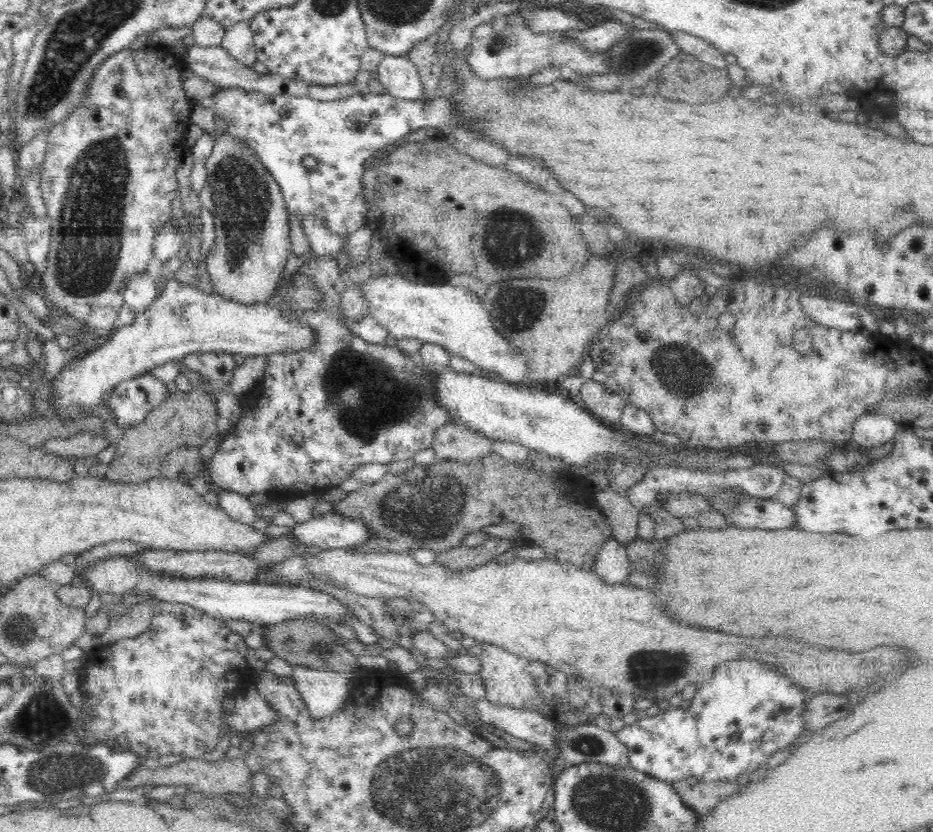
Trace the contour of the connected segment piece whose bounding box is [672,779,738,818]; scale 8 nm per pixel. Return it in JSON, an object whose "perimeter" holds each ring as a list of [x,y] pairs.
{"perimeter":[[[686,779],[676,780],[672,782],[675,791],[680,795],[682,802],[686,806],[689,806],[696,816],[706,816],[714,808],[716,802],[720,802],[722,798],[728,798],[730,794],[734,794],[738,790],[738,783],[734,781],[732,784],[728,784],[728,781],[700,781],[698,780],[696,784],[689,784]]]}

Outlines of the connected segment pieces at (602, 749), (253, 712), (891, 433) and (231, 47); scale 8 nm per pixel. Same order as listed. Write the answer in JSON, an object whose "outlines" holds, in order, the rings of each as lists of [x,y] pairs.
{"outlines":[[[[589,721],[570,727],[562,725],[558,733],[557,756],[567,765],[595,762],[615,767],[630,766],[629,748],[607,727],[598,727]]],[[[246,690],[244,694],[240,694],[235,703],[235,708],[230,714],[225,716],[225,726],[232,730],[232,733],[240,734],[241,732],[257,731],[264,725],[271,725],[279,719],[279,714],[266,702],[260,695],[256,694],[256,690]]],[[[865,413],[854,421],[851,444],[859,448],[880,447],[895,439],[901,424],[880,413]]],[[[242,21],[225,31],[221,47],[225,48],[232,59],[242,63],[244,67],[252,67],[258,59],[253,38],[251,21]]]]}

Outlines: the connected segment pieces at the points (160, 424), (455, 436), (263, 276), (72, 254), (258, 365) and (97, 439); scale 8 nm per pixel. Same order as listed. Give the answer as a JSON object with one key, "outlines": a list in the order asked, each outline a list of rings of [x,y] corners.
{"outlines":[[[[199,387],[190,388],[188,392],[168,394],[141,424],[125,430],[123,438],[115,445],[117,452],[104,478],[112,483],[136,485],[159,477],[162,459],[172,449],[186,445],[201,446],[215,435],[218,417],[215,396]]],[[[452,423],[436,430],[432,448],[438,460],[450,459],[468,463],[492,453],[494,440],[468,427]]],[[[214,132],[212,137],[215,143],[211,155],[205,160],[207,179],[198,194],[202,207],[212,213],[215,225],[215,240],[207,255],[206,268],[218,295],[245,305],[266,303],[276,292],[291,246],[285,200],[278,183],[250,147],[234,141],[230,133],[218,135]]],[[[150,44],[140,50],[126,48],[109,57],[92,76],[92,82],[88,86],[86,96],[82,98],[82,106],[72,108],[66,120],[60,124],[54,124],[47,134],[47,148],[44,154],[44,164],[40,181],[40,188],[44,203],[47,207],[47,218],[51,225],[52,244],[50,254],[46,258],[46,270],[37,275],[46,297],[52,302],[53,313],[59,313],[62,309],[64,314],[71,316],[76,321],[81,322],[85,331],[80,331],[72,336],[79,343],[74,345],[80,347],[79,354],[72,360],[80,360],[84,355],[92,350],[91,340],[96,338],[108,338],[107,333],[117,325],[116,319],[123,305],[123,290],[131,276],[146,272],[146,267],[153,256],[153,240],[157,232],[169,222],[172,215],[172,201],[176,198],[178,183],[176,180],[176,168],[180,160],[184,160],[188,147],[184,141],[184,134],[190,124],[190,110],[192,104],[188,105],[183,83],[183,74],[187,70],[187,65],[183,59],[175,56],[168,46]]],[[[247,356],[242,366],[236,366],[229,389],[236,396],[256,390],[262,382],[267,356]]],[[[82,432],[66,439],[52,439],[44,442],[44,452],[59,457],[86,458],[102,452],[111,446],[100,433]]]]}

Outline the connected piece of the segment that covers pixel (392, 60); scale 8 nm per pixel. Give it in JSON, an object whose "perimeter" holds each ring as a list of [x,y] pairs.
{"perimeter":[[[385,55],[378,66],[378,80],[394,98],[421,100],[423,86],[417,67],[407,56]]]}

